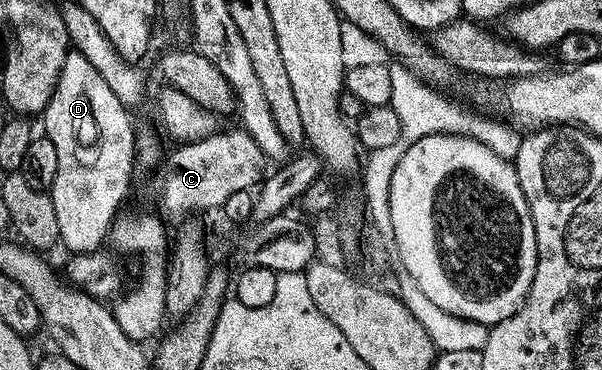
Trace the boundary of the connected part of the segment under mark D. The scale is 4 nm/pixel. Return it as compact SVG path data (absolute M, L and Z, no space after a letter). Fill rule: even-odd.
M73 50L67 51L60 78L54 87L52 98L46 111L41 113L40 120L46 123L44 135L56 146L56 178L49 188L52 206L56 206L56 226L61 247L67 248L67 253L94 252L103 247L109 237L110 229L119 215L118 207L126 196L130 175L136 169L136 153L134 137L136 127L130 121L131 113L112 94L108 82L96 74L92 62L84 58L84 54Z

